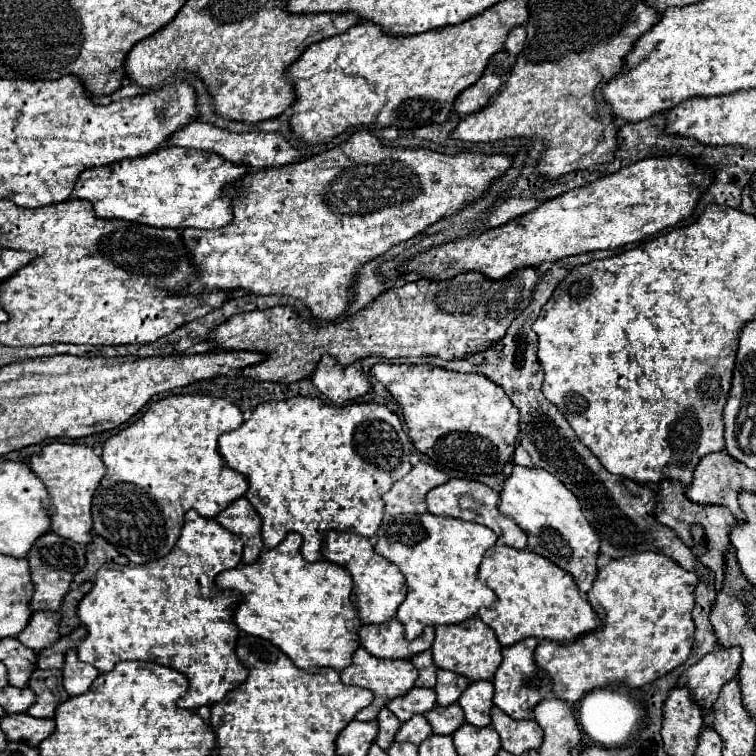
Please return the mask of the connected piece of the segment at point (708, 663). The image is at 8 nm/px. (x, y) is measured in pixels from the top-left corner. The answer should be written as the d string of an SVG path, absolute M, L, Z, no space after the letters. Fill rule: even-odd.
M720 647L706 657L702 657L696 665L692 665L678 681L678 687L688 687L690 697L698 703L702 711L708 711L714 707L720 689L738 677L742 657L740 647Z

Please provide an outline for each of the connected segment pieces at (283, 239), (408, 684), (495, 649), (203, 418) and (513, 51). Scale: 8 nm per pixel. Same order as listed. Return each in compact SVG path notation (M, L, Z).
M356 131L348 141L344 141L342 145L324 151L320 155L308 157L304 161L298 163L290 163L290 165L282 165L276 169L262 169L256 171L254 175L246 175L246 179L242 181L242 189L238 189L238 195L234 199L234 221L222 229L184 229L184 245L190 249L192 253L192 261L196 263L196 269L200 271L200 275L196 277L196 283L192 283L192 287L184 289L188 293L198 293L202 291L218 291L218 289L242 289L254 295L288 295L294 299L302 299L308 309L312 311L312 315L320 317L320 319L336 319L340 315L346 313L346 309L352 303L352 285L356 275L360 273L360 269L372 261L378 259L380 255L384 255L390 247L404 243L412 237L416 237L418 233L422 233L426 227L430 227L432 223L444 219L444 217L452 217L458 211L464 209L464 205L480 199L492 185L492 181L496 181L498 177L502 177L506 173L506 169L512 167L512 155L506 153L498 153L498 155L482 155L482 153L458 153L458 155L444 155L444 153L436 153L432 149L422 149L422 147L386 147L382 145L372 133L368 131Z
M360 647L356 653L354 653L354 665L352 667L346 667L342 673L340 673L342 681L346 685L358 685L358 687L364 687L364 689L370 689L374 693L374 701L356 715L358 721L372 721L378 717L380 709L386 707L388 701L392 701L394 697L402 697L406 695L412 687L414 687L414 681L418 677L418 669L406 659L378 659L374 655L370 655L364 647Z
M474 617L468 619L466 623L436 627L436 639L432 645L432 653L434 653L434 663L440 669L456 671L458 675L468 677L470 681L490 681L502 663L502 647L494 631L486 623Z
M168 395L148 407L136 423L128 425L104 443L102 461L108 473L94 495L94 533L118 547L118 551L126 555L132 565L166 557L180 537L186 511L196 509L200 515L214 519L232 501L244 497L248 479L230 469L218 453L218 437L240 427L242 421L238 405L210 395Z
M516 27L516 29L512 29L512 33L508 35L504 49L506 49L510 55L518 55L518 53L522 51L524 39L526 39L526 35L524 35L524 27Z

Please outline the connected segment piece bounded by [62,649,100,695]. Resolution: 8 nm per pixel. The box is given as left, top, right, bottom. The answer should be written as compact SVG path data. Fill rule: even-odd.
M74 649L68 651L62 673L64 673L64 689L68 691L68 695L86 693L94 683L94 679L100 675L92 665L80 661Z

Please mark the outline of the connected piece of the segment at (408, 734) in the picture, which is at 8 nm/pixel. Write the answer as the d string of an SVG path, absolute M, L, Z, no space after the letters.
M414 715L408 723L402 723L400 731L396 733L396 741L410 741L414 745L420 745L430 735L432 735L432 727L426 721L426 717L424 715Z

